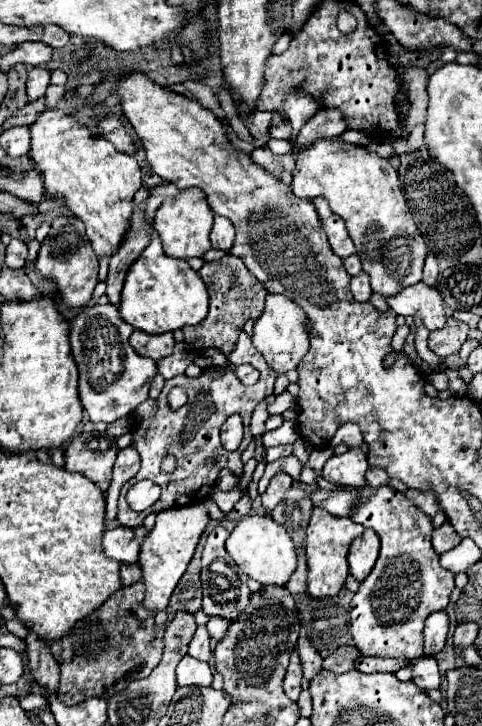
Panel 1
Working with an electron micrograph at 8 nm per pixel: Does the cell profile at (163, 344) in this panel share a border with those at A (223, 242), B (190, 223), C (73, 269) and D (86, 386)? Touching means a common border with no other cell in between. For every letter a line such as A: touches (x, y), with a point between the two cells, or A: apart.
A: apart
B: apart
C: apart
D: touches (137, 351)

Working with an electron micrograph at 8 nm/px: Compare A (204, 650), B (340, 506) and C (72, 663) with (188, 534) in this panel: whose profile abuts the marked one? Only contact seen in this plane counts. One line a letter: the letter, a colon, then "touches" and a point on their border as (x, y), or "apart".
A: apart
B: apart
C: touches (142, 599)

